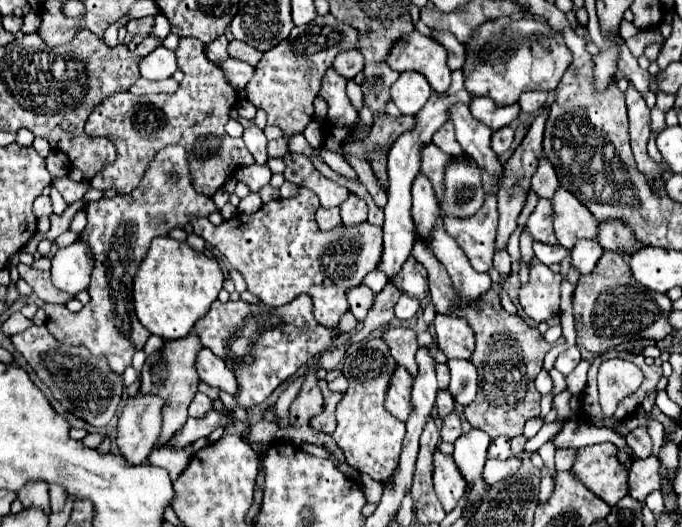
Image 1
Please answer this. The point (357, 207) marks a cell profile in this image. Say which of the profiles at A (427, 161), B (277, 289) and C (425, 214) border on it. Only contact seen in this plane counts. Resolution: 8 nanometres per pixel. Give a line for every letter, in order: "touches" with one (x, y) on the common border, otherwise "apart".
A: apart
B: touches (353, 224)
C: apart

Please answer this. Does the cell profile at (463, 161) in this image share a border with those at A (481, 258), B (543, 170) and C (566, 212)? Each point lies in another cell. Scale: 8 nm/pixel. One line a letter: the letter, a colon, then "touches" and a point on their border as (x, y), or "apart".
A: touches (471, 215)
B: apart
C: apart

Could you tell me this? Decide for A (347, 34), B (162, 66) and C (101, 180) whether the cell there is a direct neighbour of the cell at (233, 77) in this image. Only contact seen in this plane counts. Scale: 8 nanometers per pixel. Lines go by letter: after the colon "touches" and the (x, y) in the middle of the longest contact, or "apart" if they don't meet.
A: touches (250, 80)
B: apart
C: touches (226, 79)

